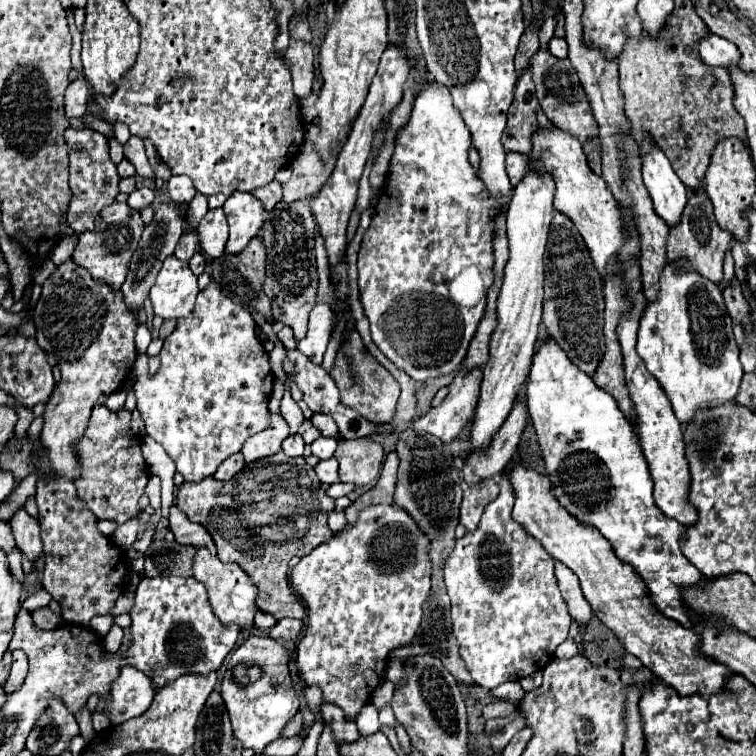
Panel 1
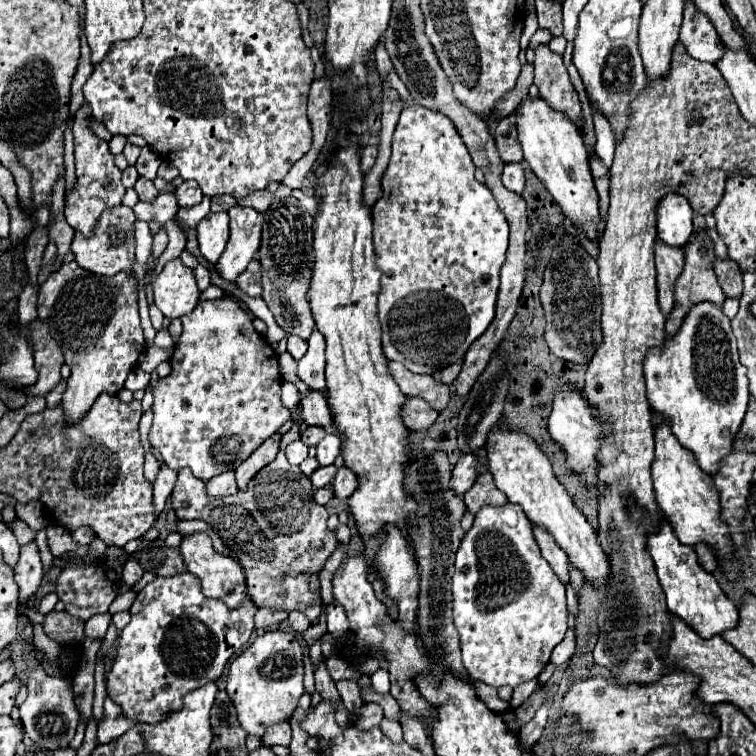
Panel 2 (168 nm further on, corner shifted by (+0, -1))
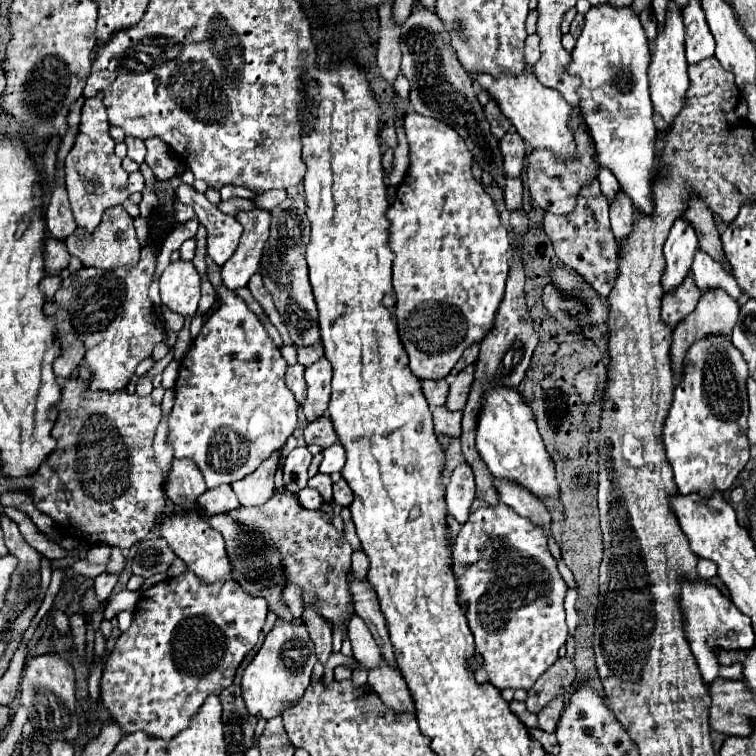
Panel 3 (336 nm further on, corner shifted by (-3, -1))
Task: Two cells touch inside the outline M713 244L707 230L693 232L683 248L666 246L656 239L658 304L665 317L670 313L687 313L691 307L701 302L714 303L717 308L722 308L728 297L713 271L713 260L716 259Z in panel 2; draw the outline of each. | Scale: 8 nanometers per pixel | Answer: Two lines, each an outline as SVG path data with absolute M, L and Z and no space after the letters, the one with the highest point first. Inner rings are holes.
M708 231L693 232L687 244L683 246L685 253L685 268L683 269L680 279L676 281L674 291L674 307L671 313L687 313L694 305L701 302L710 302L717 304L717 308L727 300L720 283L713 271L713 260L716 259L714 253L713 240L710 238Z
M656 239L655 263L657 268L658 304L665 317L674 307L674 291L677 279L685 268L684 249L666 246Z

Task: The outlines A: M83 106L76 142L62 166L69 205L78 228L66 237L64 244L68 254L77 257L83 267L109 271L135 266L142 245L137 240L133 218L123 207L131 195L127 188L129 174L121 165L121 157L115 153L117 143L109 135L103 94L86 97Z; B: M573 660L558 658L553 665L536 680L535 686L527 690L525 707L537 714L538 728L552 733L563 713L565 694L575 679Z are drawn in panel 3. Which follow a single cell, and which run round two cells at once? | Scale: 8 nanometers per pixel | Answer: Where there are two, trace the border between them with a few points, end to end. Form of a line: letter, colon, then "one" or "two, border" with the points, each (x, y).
A: two, border (122, 205), (115, 204), (108, 208), (101, 215), (99, 223), (92, 232), (78, 229)
B: two, border (563, 697), (561, 695), (555, 696), (536, 713)

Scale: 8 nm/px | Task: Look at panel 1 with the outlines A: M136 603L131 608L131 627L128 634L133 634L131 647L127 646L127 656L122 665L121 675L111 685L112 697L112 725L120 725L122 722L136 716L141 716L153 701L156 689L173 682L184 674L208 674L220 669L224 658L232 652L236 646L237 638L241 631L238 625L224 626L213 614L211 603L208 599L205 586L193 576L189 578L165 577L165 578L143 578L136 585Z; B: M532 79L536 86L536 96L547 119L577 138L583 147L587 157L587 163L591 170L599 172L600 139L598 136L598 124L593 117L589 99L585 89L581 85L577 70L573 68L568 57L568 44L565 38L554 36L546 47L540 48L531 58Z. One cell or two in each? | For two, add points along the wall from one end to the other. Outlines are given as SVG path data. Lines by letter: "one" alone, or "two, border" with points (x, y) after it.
A: two, border (124, 663), (144, 671), (152, 679), (152, 683), (156, 688)
B: two, border (546, 46), (547, 50), (556, 57), (567, 57)

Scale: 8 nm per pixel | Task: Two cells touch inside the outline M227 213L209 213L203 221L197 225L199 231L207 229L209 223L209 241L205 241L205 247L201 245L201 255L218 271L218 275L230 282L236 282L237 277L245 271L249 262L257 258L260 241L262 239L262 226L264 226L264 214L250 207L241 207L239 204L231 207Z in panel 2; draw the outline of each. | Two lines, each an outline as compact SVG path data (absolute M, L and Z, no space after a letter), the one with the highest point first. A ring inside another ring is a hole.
M239 204L228 210L230 218L230 237L215 269L218 275L230 282L236 282L237 277L245 271L249 262L257 258L264 214L250 207Z
M209 213L197 225L199 231L207 229L209 223L209 241L205 241L205 247L201 245L201 255L212 265L217 264L230 237L230 218L227 213Z

